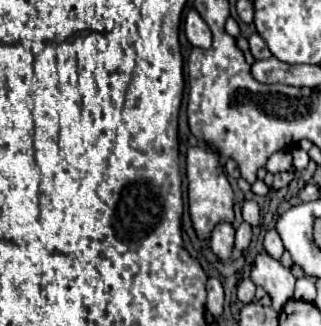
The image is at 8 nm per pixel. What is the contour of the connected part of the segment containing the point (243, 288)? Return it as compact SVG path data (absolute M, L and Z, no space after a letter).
M242 279L238 283L238 299L242 303L250 303L254 299L254 291L256 291L256 285L250 279Z

